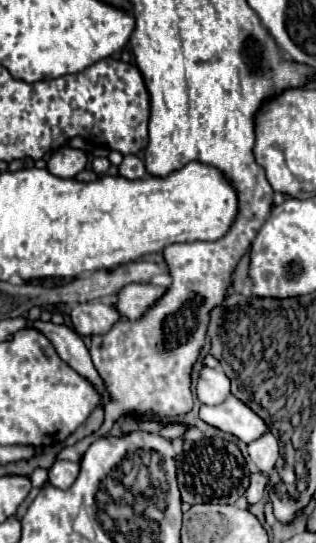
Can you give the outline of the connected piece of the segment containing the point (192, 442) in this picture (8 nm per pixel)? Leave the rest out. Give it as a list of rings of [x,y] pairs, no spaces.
[[[194,420],[194,428],[186,432],[182,450],[176,456],[178,466],[178,484],[182,492],[182,500],[188,504],[202,502],[218,502],[218,504],[236,504],[238,498],[246,492],[248,476],[246,462],[236,444],[228,442],[228,434],[216,430],[214,426],[204,424],[202,420]]]

